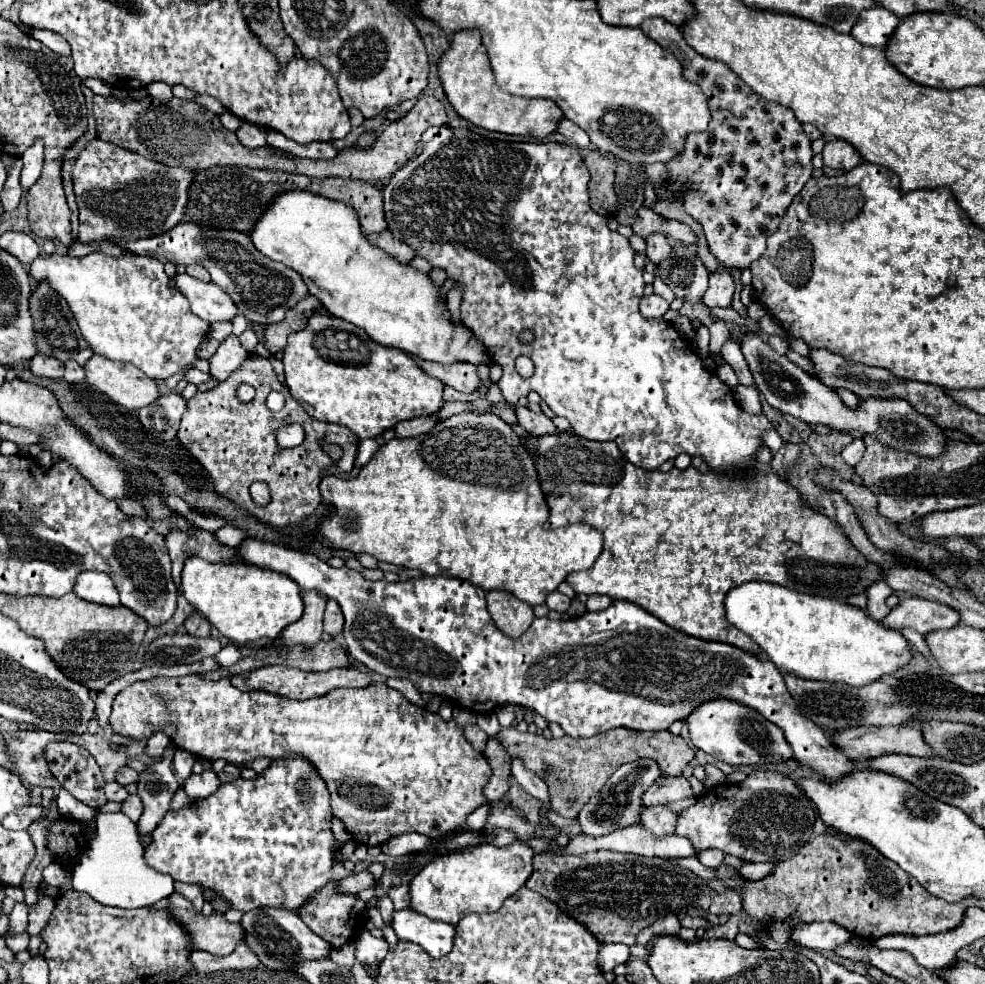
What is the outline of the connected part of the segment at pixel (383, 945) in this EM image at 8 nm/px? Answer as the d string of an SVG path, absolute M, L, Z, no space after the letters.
M359 938L355 942L355 958L363 966L375 966L375 960L383 960L387 954L387 942L381 938Z

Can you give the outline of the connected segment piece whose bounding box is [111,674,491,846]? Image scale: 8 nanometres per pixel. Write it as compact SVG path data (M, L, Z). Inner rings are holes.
M189 674L185 678L163 678L163 676L157 676L157 678L151 678L151 680L145 680L145 682L135 682L131 686L127 686L123 692L119 692L113 700L113 712L111 712L111 728L125 736L125 738L131 738L131 740L147 740L153 732L161 730L167 734L167 738L171 742L175 742L175 746L179 750L187 750L199 758L207 758L207 760L227 760L229 764L235 764L235 766L243 766L247 762L253 762L257 758L273 758L273 760L279 760L279 758L291 758L291 756L303 756L305 760L309 760L309 764L317 770L317 774L323 778L323 782L327 784L327 790L329 790L329 796L331 796L331 808L333 808L333 816L337 816L347 832L351 834L351 838L357 842L357 844L363 844L363 846L379 846L383 844L385 840L389 840L391 836L395 834L401 834L401 832L421 832L421 834L429 834L433 838L437 836L443 836L447 834L449 830L461 826L465 822L465 816L469 812L473 812L475 808L479 808L481 804L485 804L487 800L483 798L481 790L485 786L485 782L489 780L489 764L485 762L483 754L477 754L471 744L465 740L463 736L463 730L457 728L457 724L453 720L445 722L441 720L439 714L433 714L429 710L425 710L423 714L423 708L411 704L401 692L389 688L387 684L371 684L371 686L365 686L365 688L357 688L357 690L349 690L345 692L343 688L341 690L331 690L329 694L321 696L321 698L307 698L307 700L291 700L291 698L285 698L285 696L277 696L277 694L267 694L263 690L251 690L251 692L243 692L239 688L235 688L229 678L221 678L221 680L207 680L199 674Z

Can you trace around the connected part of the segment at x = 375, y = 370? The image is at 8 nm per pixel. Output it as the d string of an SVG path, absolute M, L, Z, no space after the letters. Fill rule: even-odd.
M311 316L309 324L301 332L293 332L287 340L283 352L285 364L285 382L293 398L301 404L311 406L311 416L323 422L341 424L353 430L359 438L375 438L383 430L393 428L401 420L411 420L417 416L429 416L443 406L443 388L445 384L437 378L425 374L409 354L383 346L375 342L365 330L351 326L345 320L327 316L327 324L317 324L321 316Z

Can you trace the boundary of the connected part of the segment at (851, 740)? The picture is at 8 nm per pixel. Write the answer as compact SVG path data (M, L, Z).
M859 726L847 728L833 736L837 746L843 746L845 754L855 762L875 758L881 754L911 754L933 758L931 746L925 742L923 732L915 726Z

